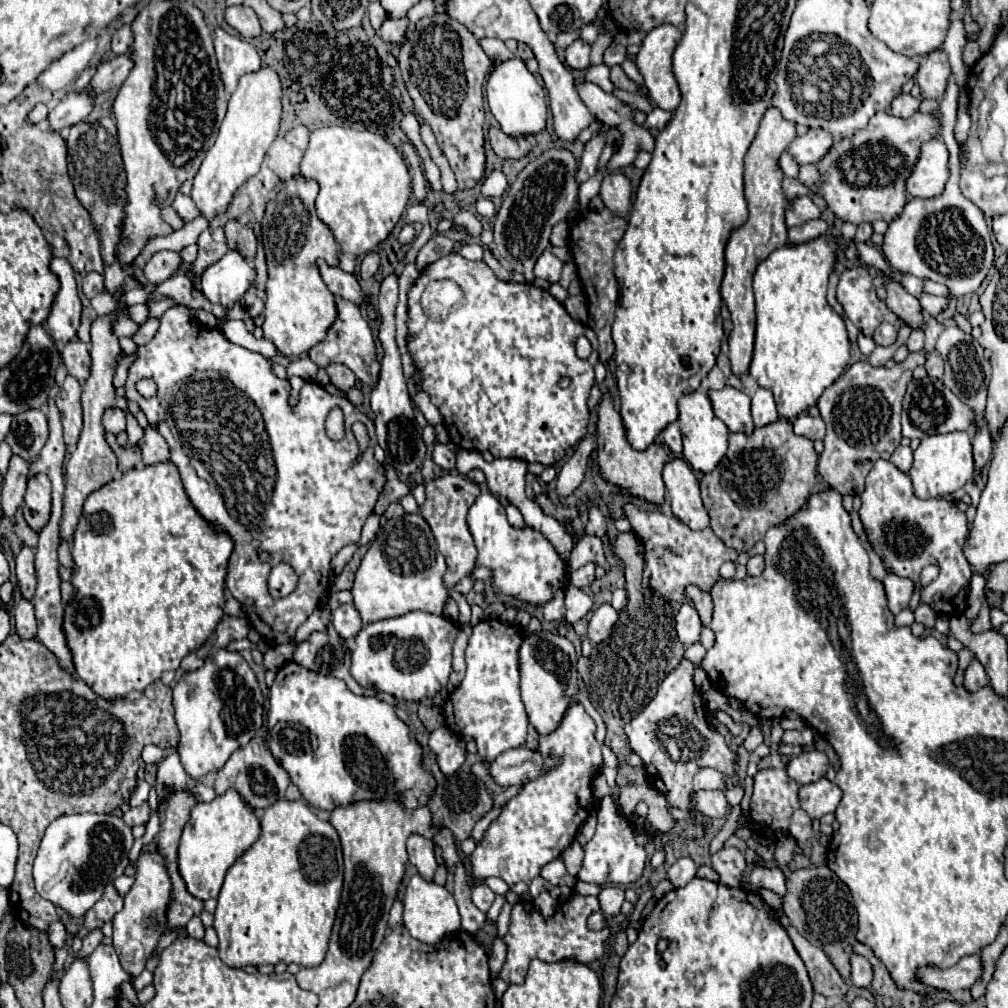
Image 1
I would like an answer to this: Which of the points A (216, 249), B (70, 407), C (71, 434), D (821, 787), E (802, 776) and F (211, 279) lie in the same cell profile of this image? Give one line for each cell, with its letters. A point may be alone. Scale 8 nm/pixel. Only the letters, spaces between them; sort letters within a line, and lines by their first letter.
A
B C
D
E
F

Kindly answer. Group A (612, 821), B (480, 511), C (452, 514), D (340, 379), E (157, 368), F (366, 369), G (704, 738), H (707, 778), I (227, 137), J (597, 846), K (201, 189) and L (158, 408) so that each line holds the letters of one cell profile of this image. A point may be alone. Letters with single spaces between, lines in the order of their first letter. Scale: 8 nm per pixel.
A J
B
C
D
E L
F
G
H
I K

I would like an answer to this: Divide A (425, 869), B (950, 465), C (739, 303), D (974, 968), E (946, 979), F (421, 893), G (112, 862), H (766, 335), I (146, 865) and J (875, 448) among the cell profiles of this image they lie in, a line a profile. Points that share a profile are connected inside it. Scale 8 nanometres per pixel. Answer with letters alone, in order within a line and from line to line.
A
B
C
D E
F
G
H
I
J

